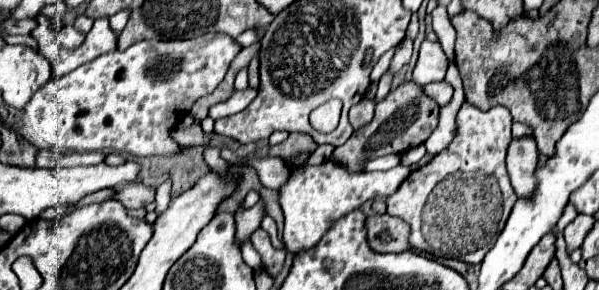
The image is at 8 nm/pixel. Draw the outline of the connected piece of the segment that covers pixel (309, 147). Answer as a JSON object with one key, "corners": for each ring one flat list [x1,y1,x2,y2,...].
{"corners":[[289,133,289,137,283,143,273,145,269,149,269,155,281,157,285,161,285,159,297,157,301,153,313,153,315,149,317,149,317,143,313,141,313,137,309,137,305,133]]}

